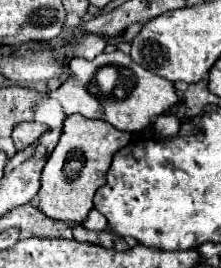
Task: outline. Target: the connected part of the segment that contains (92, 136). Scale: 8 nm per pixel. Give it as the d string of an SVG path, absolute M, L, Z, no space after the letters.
M68 116L64 122L64 130L60 136L58 146L50 154L42 176L40 176L40 190L38 190L38 210L62 222L80 224L86 220L88 212L92 210L92 198L96 190L106 184L106 172L110 168L112 156L116 150L130 142L128 132L118 132L106 120L90 120L84 116Z

